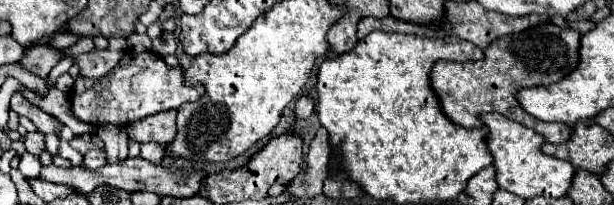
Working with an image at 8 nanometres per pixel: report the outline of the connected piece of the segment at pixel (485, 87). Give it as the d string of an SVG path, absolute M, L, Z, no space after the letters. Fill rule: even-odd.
M553 23L535 25L523 33L515 35L503 35L495 39L485 51L481 61L437 61L431 69L431 87L439 99L443 115L451 119L451 123L461 125L465 129L481 127L477 123L481 113L499 113L509 119L513 119L519 125L525 125L529 129L535 129L535 133L543 135L549 143L563 143L571 135L571 127L561 123L543 123L533 119L529 113L521 109L517 99L513 97L519 89L529 85L549 85L559 81L563 75L567 75L571 69L575 69L579 57L579 39L581 35L573 29L563 29Z

